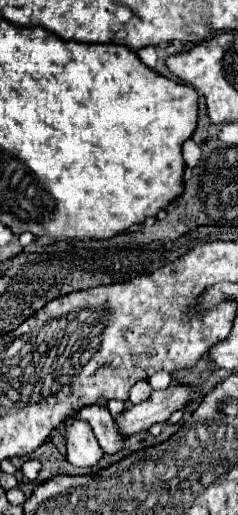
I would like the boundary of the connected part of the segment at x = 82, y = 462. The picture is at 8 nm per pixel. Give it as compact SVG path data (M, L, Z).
M76 416L66 422L66 446L68 462L78 468L92 468L104 456L88 422L78 420Z

